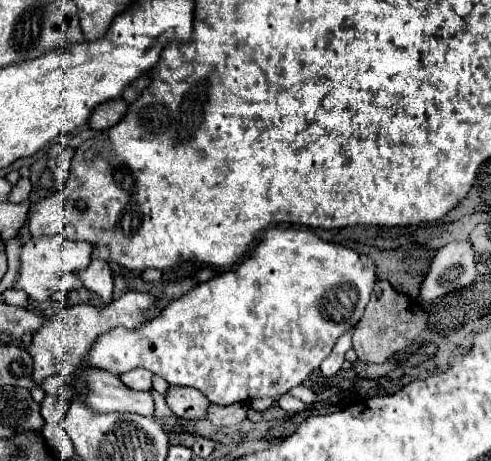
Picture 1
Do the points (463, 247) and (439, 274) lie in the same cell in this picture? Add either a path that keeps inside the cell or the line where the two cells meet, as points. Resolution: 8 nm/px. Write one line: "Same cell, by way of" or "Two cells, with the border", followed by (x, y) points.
Same cell, by way of (449, 261)

